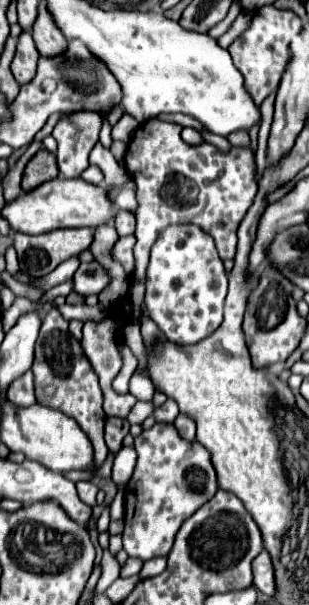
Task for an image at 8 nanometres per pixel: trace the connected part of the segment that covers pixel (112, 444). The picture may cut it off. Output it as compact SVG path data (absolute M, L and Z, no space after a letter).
M116 417L106 419L106 445L110 453L120 451L122 439L128 435L128 429L130 429L130 423L126 419L116 419Z

